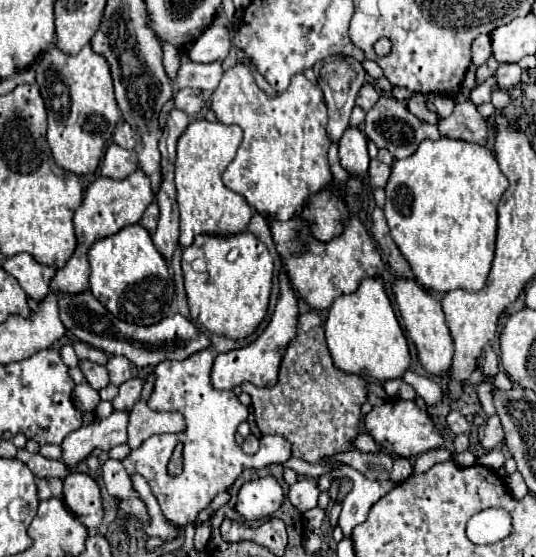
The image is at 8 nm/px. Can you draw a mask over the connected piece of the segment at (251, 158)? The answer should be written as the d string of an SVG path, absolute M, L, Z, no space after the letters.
M238 63L224 73L214 91L212 111L218 121L236 123L244 131L244 139L222 181L228 189L244 195L258 213L268 219L292 219L310 195L332 183L326 157L330 139L326 139L324 95L304 75L296 75L290 87L272 99L256 85L250 69Z

